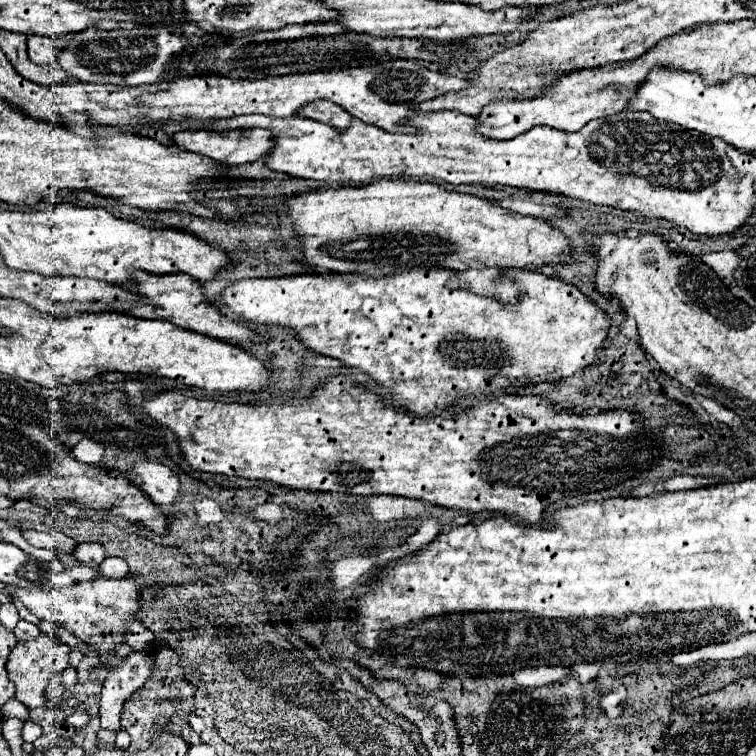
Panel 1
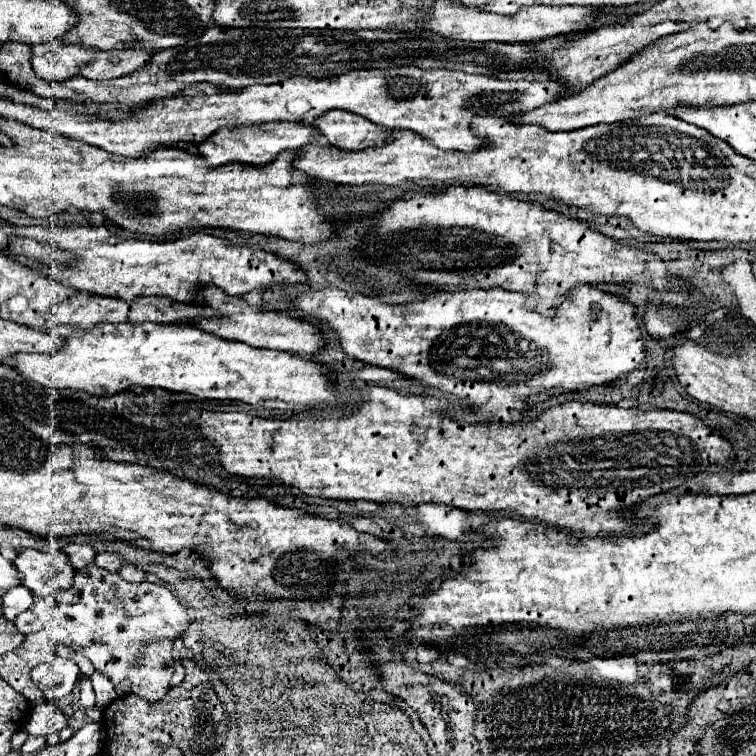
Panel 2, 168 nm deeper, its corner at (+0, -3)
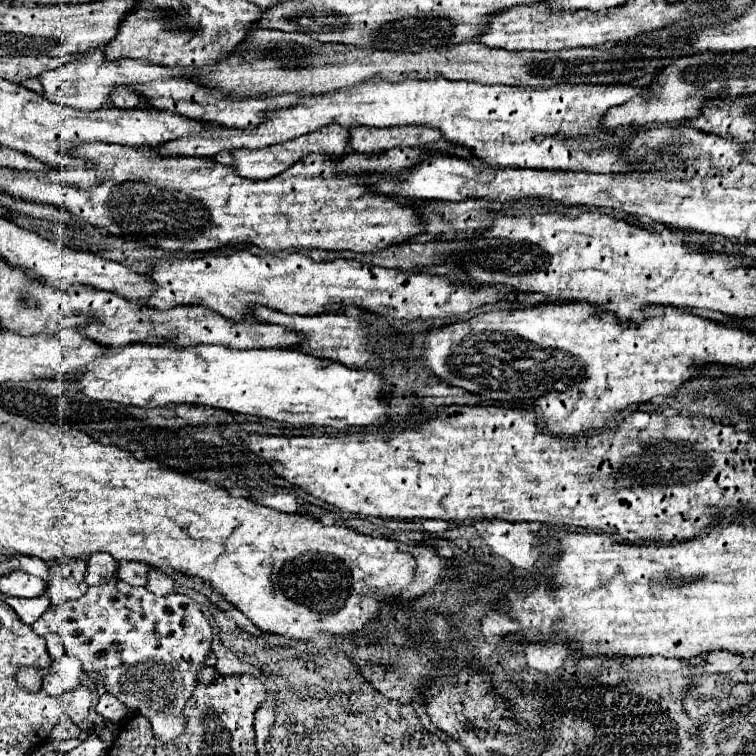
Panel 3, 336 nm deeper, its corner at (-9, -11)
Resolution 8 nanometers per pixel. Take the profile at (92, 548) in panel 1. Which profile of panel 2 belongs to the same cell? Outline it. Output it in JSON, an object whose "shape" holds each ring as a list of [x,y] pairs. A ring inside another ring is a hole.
{"shape":[[[98,553],[96,559],[94,559],[94,565],[96,567],[102,567],[102,569],[108,569],[112,573],[116,573],[120,567],[122,567],[122,557],[118,553]]]}

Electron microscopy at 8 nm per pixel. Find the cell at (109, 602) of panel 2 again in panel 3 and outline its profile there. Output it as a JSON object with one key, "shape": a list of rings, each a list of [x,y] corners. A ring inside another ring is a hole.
{"shape":[[[111,579],[103,585],[93,585],[77,599],[69,601],[57,611],[57,625],[71,657],[77,657],[83,671],[95,677],[111,695],[125,703],[133,713],[147,717],[153,725],[153,733],[169,743],[185,731],[183,707],[199,683],[199,673],[205,667],[205,659],[211,653],[211,625],[201,611],[201,605],[189,597],[171,593],[165,597],[153,595],[145,587],[131,587],[121,579]]]}

